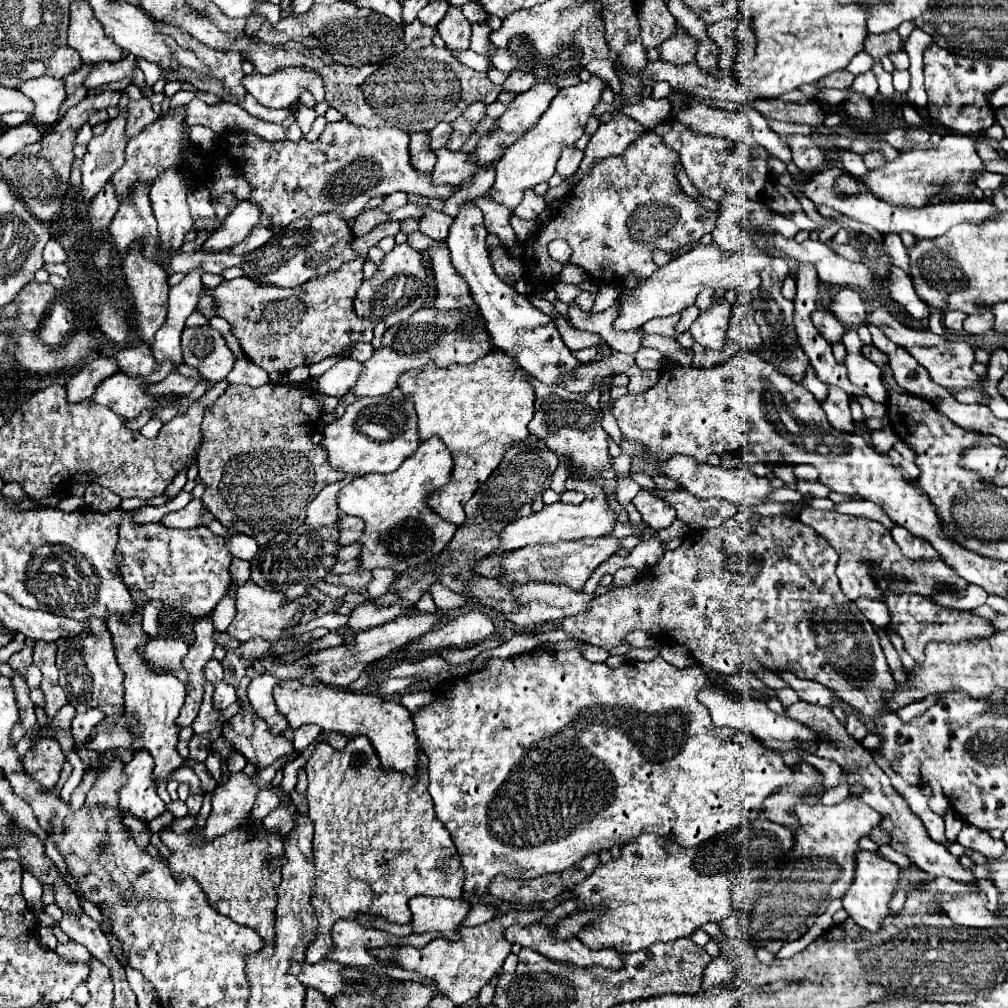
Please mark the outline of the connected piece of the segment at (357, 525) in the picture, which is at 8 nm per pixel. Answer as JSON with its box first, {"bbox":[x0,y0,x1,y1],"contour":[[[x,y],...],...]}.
{"bbox":[341,516,365,546],"contour":[[[343,516],[341,518],[341,546],[349,546],[353,542],[359,542],[361,532],[365,530],[365,522],[361,522],[361,518],[353,518],[353,516]]]}

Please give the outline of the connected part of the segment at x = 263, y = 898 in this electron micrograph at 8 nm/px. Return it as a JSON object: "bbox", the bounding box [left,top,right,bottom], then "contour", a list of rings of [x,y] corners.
{"bbox":[161,822,283,942],"contour":[[[243,822],[239,828],[229,834],[207,842],[205,846],[191,846],[189,840],[195,832],[171,834],[167,828],[161,830],[161,842],[171,850],[167,858],[167,866],[171,868],[173,878],[181,878],[181,874],[189,874],[197,880],[209,904],[223,916],[239,922],[243,926],[253,928],[265,942],[273,942],[273,918],[277,904],[277,870],[269,872],[265,862],[275,854],[283,852],[283,840],[279,834],[255,834],[253,826]]]}

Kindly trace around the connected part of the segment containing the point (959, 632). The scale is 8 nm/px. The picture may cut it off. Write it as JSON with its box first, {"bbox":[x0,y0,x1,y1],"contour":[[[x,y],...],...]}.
{"bbox":[875,574,997,662],"contour":[[[875,574],[877,586],[885,594],[885,604],[891,614],[891,622],[883,626],[885,634],[899,634],[903,638],[903,648],[907,654],[913,656],[915,662],[923,662],[923,650],[929,642],[939,640],[939,642],[961,642],[965,638],[989,638],[989,634],[997,634],[997,628],[981,616],[975,616],[969,610],[957,610],[957,608],[945,608],[941,604],[935,604],[927,600],[921,594],[911,594],[911,592],[901,592],[895,596],[891,590],[893,582],[901,582],[903,578],[899,574]]]}

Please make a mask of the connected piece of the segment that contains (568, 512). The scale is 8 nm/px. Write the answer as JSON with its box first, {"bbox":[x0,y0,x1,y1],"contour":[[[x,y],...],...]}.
{"bbox":[499,480,617,552],"contour":[[[566,480],[565,488],[567,490],[576,490],[587,494],[587,498],[583,500],[583,504],[573,506],[573,504],[563,504],[563,502],[555,502],[551,506],[545,506],[541,512],[535,512],[531,516],[519,518],[517,522],[511,522],[505,526],[505,530],[501,532],[501,546],[499,552],[503,550],[517,550],[523,546],[547,546],[547,544],[557,544],[563,540],[579,540],[579,538],[595,538],[595,536],[605,536],[611,534],[617,520],[617,512],[609,506],[605,494],[593,486],[593,484],[583,484],[580,481]]]}

